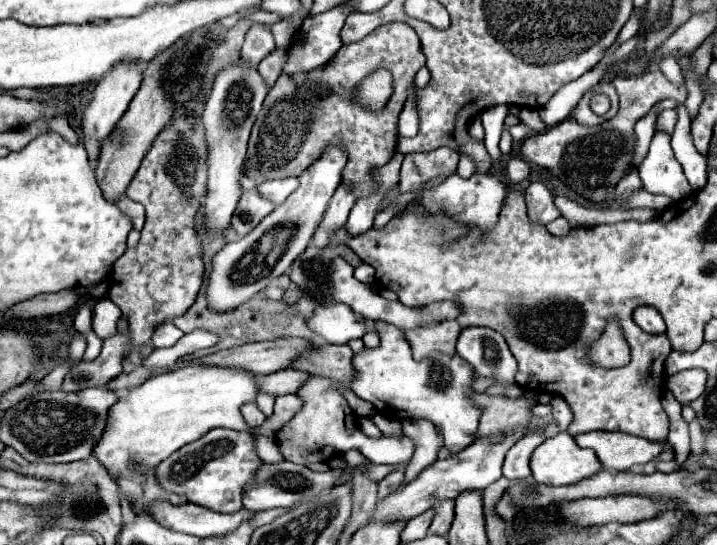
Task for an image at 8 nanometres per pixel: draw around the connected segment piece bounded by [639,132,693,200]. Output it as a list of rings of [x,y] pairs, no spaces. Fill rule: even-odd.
[[[655,134],[647,158],[639,166],[643,188],[651,194],[663,194],[673,200],[687,198],[693,190],[671,150],[669,134]]]

